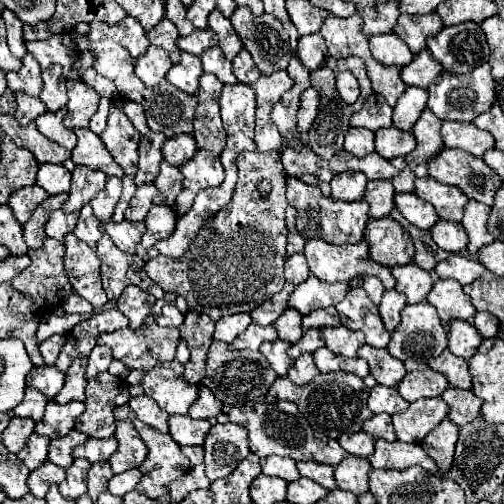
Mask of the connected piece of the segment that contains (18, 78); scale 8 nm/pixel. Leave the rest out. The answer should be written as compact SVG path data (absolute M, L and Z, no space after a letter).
M27 53L23 59L23 67L15 73L7 73L7 87L11 91L21 91L31 97L39 97L43 81L41 81L41 67L37 59Z

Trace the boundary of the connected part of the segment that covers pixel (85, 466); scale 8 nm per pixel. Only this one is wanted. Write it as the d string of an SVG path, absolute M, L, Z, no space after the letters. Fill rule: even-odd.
M75 459L73 465L67 469L65 481L59 483L59 491L65 499L79 499L83 493L87 493L87 473L91 463L87 459Z

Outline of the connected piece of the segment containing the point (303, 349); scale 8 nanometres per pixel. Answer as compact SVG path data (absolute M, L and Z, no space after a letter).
M311 327L311 329L307 329L307 331L303 333L303 337L301 337L297 343L293 343L293 345L287 349L287 353L289 353L291 359L297 359L301 353L313 353L313 351L317 351L317 349L323 347L323 345L325 345L325 341L323 341L321 331L315 329L315 327Z

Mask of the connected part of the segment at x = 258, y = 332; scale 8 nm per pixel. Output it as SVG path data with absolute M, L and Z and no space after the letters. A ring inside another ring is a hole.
M251 323L233 343L229 343L229 349L259 349L261 343L277 339L277 333L271 325L261 327L257 323Z

